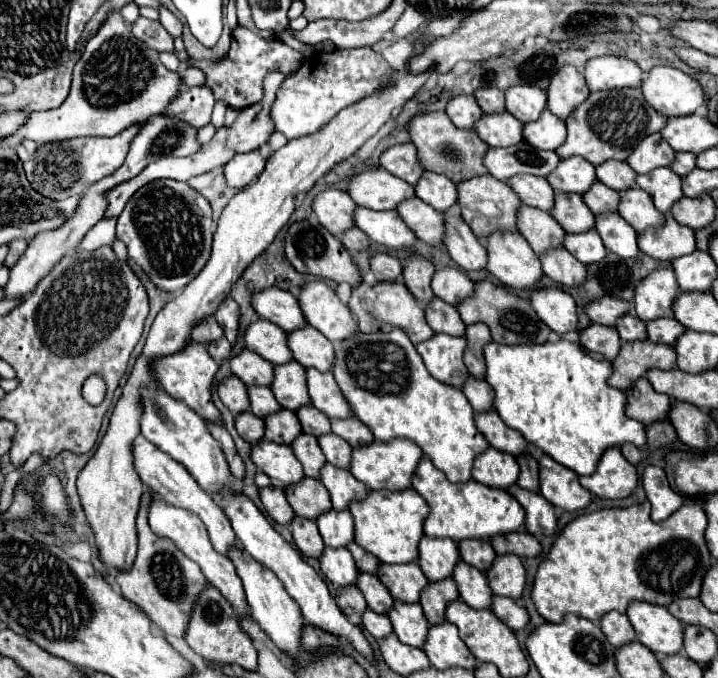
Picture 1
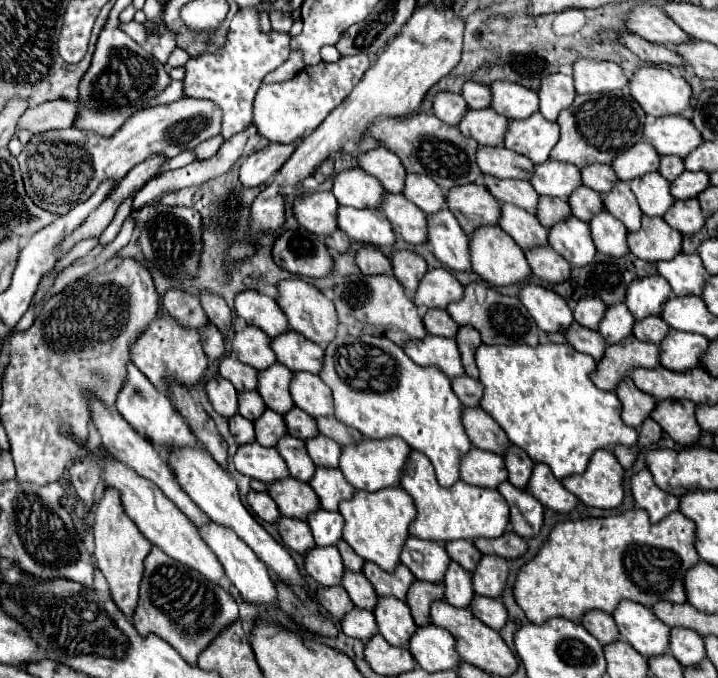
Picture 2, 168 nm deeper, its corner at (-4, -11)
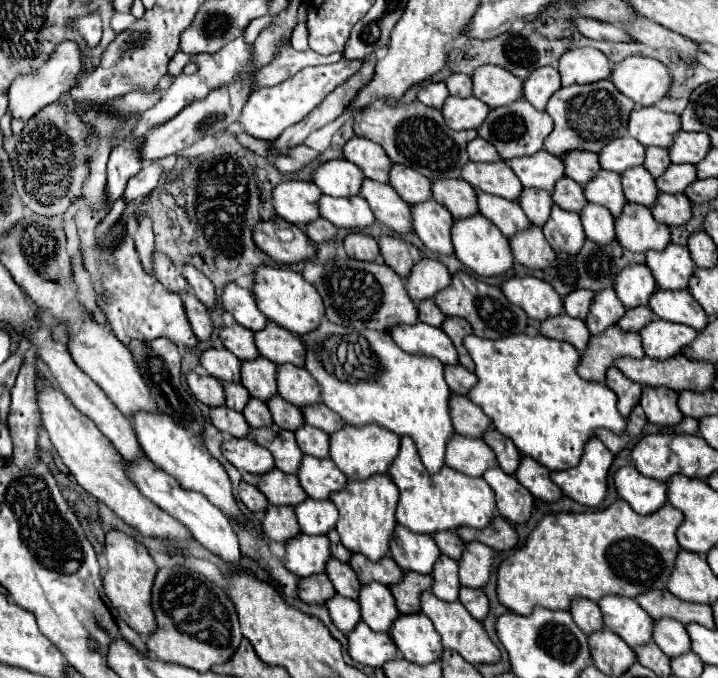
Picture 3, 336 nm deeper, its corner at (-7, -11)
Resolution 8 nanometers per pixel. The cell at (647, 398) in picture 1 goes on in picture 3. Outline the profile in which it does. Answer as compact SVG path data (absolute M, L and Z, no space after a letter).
M610 366L606 370L606 386L618 396L618 412L628 418L632 408L638 404L640 396L642 396L642 386L634 380L630 380L628 376L624 376L622 372L618 372L614 366Z

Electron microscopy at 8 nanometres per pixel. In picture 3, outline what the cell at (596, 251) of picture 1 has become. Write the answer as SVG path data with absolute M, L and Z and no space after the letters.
M552 206L550 218L544 224L544 236L548 240L548 244L554 250L564 250L564 252L578 252L578 248L582 248L584 244L584 232L582 232L582 224L578 220L578 214L562 210L558 206Z

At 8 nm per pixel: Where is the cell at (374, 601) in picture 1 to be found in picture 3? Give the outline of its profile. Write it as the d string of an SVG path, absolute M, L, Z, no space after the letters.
M328 558L326 562L326 576L330 578L330 582L334 584L336 592L340 592L346 598L354 598L358 594L360 582L354 576L354 572L348 568L348 564L342 564L340 560Z

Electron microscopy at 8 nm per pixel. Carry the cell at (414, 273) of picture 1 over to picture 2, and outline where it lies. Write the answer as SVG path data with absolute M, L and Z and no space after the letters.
M399 250L399 252L393 254L391 264L393 264L393 274L395 274L395 278L403 284L405 294L411 296L411 294L417 290L419 280L427 274L427 264L425 264L425 260L423 260L419 254L415 254L415 252Z

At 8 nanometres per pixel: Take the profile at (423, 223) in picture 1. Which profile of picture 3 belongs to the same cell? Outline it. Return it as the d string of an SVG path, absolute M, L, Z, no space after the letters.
M364 178L360 194L370 204L378 222L386 224L398 234L410 232L410 204L398 200L398 194L388 184Z

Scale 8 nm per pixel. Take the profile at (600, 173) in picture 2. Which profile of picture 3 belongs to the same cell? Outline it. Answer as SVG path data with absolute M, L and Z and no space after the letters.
M570 150L560 156L560 160L564 164L564 176L576 180L578 184L586 184L586 180L592 180L594 174L600 170L598 156L594 152Z

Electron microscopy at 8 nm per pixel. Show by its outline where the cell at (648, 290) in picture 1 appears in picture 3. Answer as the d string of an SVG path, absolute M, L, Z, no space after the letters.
M630 264L618 272L614 290L626 308L636 308L638 304L648 304L648 298L656 290L656 284L644 264Z

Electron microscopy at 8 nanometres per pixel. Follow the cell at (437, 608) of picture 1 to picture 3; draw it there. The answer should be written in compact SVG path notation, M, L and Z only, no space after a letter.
M406 572L404 578L390 586L390 592L396 600L396 608L400 614L412 614L418 610L418 596L426 590L430 590L432 576L430 574L418 574L418 572Z

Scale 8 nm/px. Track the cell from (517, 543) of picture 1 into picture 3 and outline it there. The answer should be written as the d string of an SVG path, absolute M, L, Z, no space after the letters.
M494 516L492 522L482 530L474 530L474 528L464 526L464 528L458 528L456 534L464 542L478 540L478 542L494 548L494 550L512 550L516 546L516 542L518 542L512 524L502 516Z

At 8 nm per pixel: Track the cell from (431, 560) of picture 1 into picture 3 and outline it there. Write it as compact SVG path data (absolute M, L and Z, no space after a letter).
M396 524L390 538L392 560L404 570L414 570L418 574L430 574L434 560L438 560L440 550L430 536L418 536L406 526Z

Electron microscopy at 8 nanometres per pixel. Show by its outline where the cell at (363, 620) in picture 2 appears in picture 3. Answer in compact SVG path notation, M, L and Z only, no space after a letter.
M334 594L330 600L326 600L326 608L330 612L330 618L332 618L334 626L342 632L350 632L350 628L354 628L354 624L360 622L356 600Z

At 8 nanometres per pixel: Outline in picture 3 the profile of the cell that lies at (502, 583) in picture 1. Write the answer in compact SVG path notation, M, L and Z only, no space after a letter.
M468 542L458 560L458 578L462 586L482 588L490 578L494 550L482 542Z

